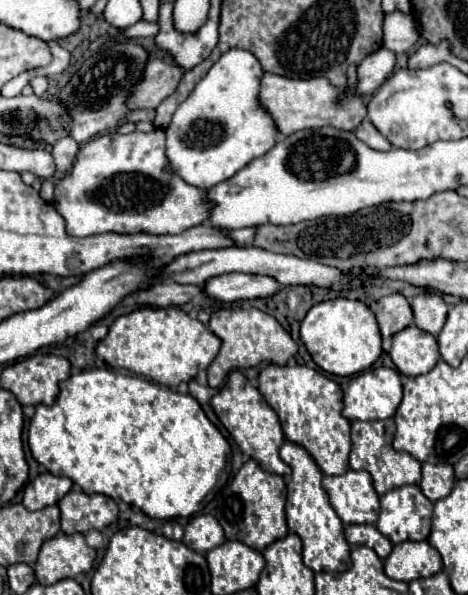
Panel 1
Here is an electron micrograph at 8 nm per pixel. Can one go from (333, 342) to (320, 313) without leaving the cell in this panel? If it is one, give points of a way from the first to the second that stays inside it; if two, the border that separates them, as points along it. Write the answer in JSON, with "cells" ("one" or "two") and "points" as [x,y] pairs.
{"cells":"one","points":[[329,324]]}

